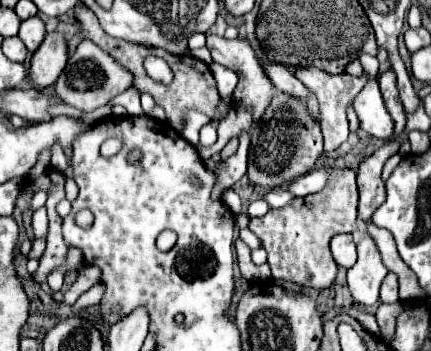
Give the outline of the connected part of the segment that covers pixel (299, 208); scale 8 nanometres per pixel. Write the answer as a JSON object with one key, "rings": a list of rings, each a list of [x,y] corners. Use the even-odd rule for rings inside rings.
{"rings":[[[335,167],[321,191],[293,199],[281,209],[269,209],[267,215],[251,219],[249,229],[259,237],[261,247],[267,251],[275,279],[291,281],[315,291],[331,287],[337,277],[337,263],[331,257],[329,241],[339,233],[353,233],[357,229],[355,171]]]}

